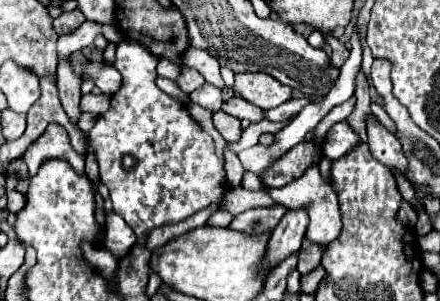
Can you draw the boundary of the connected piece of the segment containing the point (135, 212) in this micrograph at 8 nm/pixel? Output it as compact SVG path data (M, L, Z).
M122 39L118 43L114 61L114 67L122 75L122 87L112 95L110 109L98 117L94 129L88 133L100 165L100 181L110 189L114 213L118 213L134 229L138 243L142 245L150 229L182 221L220 201L220 193L230 189L226 181L224 159L216 155L212 137L192 119L186 105L178 103L156 87L156 65L158 59L150 57L142 45Z

